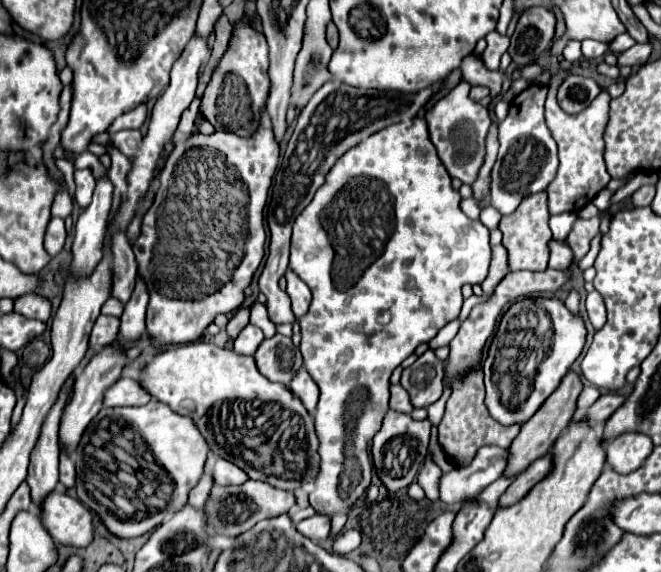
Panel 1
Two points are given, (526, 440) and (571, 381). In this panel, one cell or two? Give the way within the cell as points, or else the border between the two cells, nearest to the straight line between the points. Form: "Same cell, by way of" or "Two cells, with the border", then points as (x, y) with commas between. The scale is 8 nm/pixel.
Same cell, by way of (554, 414)

